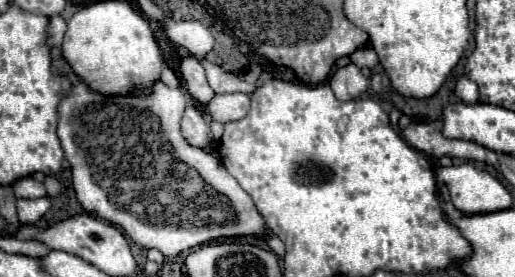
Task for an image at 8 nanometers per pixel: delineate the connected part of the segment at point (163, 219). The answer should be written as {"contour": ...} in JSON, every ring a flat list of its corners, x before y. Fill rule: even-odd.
{"contour":[[62,17,50,19,50,45,54,51,54,67,70,75,74,91,62,99,58,113,58,137,66,159,72,165,72,185,78,201,88,213,102,217,114,225,120,225,136,245,156,247,166,259,174,259,182,251,202,245,218,237,238,237,238,235,262,235,264,219,250,195,240,187,238,181,222,167,220,157,206,153,204,149,190,147,180,133,180,119,186,109,188,97,180,89,170,89,162,81,154,85,154,91,146,97,102,97,92,93,84,83,80,83,66,59,60,53,62,35,66,31,66,21]]}

